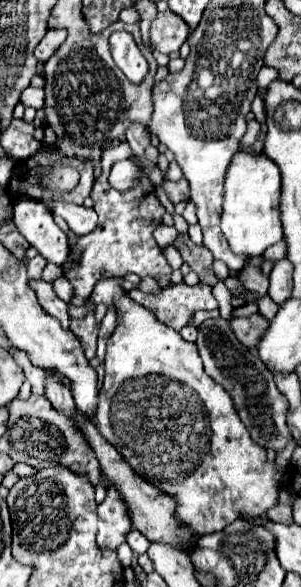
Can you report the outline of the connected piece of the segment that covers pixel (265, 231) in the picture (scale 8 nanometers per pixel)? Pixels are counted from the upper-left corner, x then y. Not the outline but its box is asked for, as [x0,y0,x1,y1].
[221,148,283,256]

